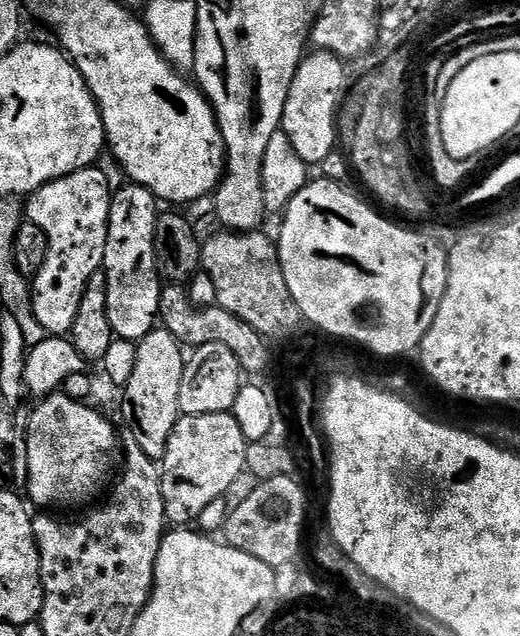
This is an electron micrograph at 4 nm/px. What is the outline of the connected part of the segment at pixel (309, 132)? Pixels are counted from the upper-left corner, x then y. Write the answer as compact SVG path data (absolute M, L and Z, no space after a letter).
M312 51L304 55L293 78L293 86L289 86L281 131L289 134L289 142L293 142L297 154L301 154L308 166L322 165L323 160L336 151L337 117L349 84L343 64L344 61L331 52Z

